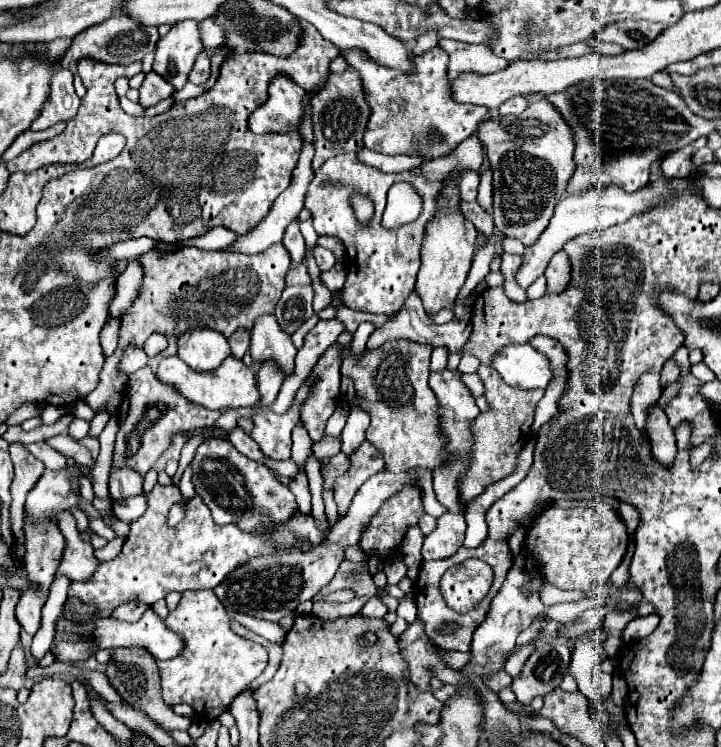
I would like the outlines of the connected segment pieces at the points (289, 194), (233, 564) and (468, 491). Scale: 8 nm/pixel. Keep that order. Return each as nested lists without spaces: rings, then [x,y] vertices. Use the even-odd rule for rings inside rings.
[[[320,86],[312,88],[310,92],[306,92],[304,100],[302,100],[302,106],[304,106],[304,114],[300,118],[300,134],[302,134],[302,152],[300,152],[300,160],[298,160],[298,166],[294,168],[294,178],[292,178],[292,184],[286,188],[286,192],[280,194],[280,198],[276,198],[272,210],[268,212],[268,216],[264,218],[264,222],[258,224],[258,228],[254,228],[254,232],[248,232],[246,236],[238,238],[236,242],[232,242],[228,248],[224,248],[226,252],[242,252],[242,254],[258,254],[262,250],[266,250],[272,242],[280,242],[282,236],[284,236],[284,230],[290,222],[294,222],[304,206],[304,196],[306,196],[306,188],[308,184],[312,182],[312,156],[314,156],[314,144],[312,144],[312,108],[310,108],[310,98],[314,96],[314,92],[320,90]]]
[[[156,484],[146,500],[148,508],[142,518],[132,522],[122,552],[114,560],[102,562],[88,582],[70,584],[68,594],[78,596],[88,604],[94,602],[102,616],[110,616],[122,602],[128,600],[142,600],[152,606],[172,590],[214,590],[224,576],[230,576],[240,564],[244,564],[244,560],[250,560],[250,556],[292,552],[300,540],[308,540],[308,544],[318,546],[324,536],[324,532],[318,530],[314,516],[300,510],[292,516],[292,520],[276,524],[276,528],[272,528],[272,532],[264,532],[264,536],[260,536],[260,532],[244,532],[236,524],[216,526],[212,524],[210,510],[198,496],[186,504],[186,518],[178,526],[170,528],[166,524],[166,514],[170,506],[180,500],[180,490],[176,486]]]
[[[480,364],[478,368],[480,378],[484,380],[486,386],[486,400],[492,406],[490,412],[484,416],[478,416],[476,422],[472,424],[472,434],[474,434],[474,454],[472,454],[472,464],[470,470],[466,472],[462,486],[460,486],[460,498],[464,502],[470,502],[474,496],[484,492],[486,486],[498,482],[500,478],[508,476],[514,466],[516,466],[516,452],[524,446],[524,442],[530,436],[530,426],[534,422],[534,410],[544,396],[544,390],[520,390],[512,388],[502,382],[502,376],[492,368]]]

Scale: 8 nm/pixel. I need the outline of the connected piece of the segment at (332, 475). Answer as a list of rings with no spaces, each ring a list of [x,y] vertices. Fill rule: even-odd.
[[[338,452],[336,456],[320,460],[322,464],[322,478],[324,478],[324,490],[334,490],[334,484],[344,472],[348,472],[348,456],[344,452]]]

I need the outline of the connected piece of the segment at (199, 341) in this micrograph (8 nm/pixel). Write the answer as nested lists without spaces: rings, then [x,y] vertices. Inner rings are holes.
[[[194,328],[178,336],[178,356],[196,372],[216,370],[228,354],[232,354],[228,340],[216,330]]]

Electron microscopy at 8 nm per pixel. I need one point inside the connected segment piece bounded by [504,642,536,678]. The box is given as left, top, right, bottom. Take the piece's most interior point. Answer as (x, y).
(515, 662)

